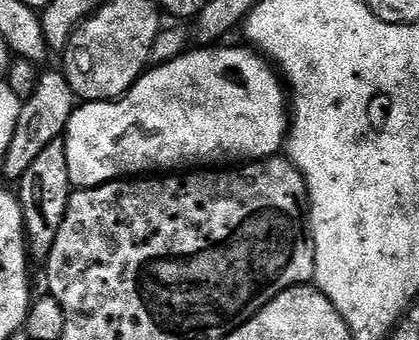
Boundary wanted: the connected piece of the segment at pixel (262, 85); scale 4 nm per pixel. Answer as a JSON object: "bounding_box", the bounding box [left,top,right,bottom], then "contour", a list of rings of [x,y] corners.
{"bounding_box":[62,46,290,189],"contour":[[[200,46],[195,49],[197,52],[188,50],[172,61],[149,67],[144,75],[136,81],[136,85],[126,95],[121,96],[119,100],[81,103],[73,112],[68,123],[68,130],[62,137],[66,146],[66,166],[70,170],[70,182],[73,189],[97,188],[98,185],[108,184],[112,180],[136,178],[141,174],[164,174],[169,170],[196,170],[201,166],[224,166],[229,162],[251,162],[275,157],[279,153],[276,151],[279,148],[281,151],[285,147],[290,127],[290,100],[286,95],[285,85],[282,83],[277,69],[251,47],[220,47],[224,46]]]}

